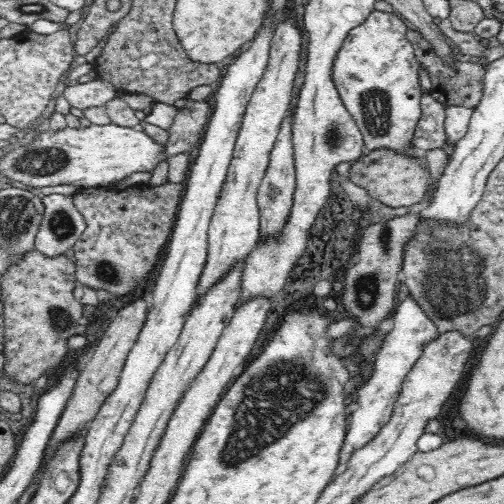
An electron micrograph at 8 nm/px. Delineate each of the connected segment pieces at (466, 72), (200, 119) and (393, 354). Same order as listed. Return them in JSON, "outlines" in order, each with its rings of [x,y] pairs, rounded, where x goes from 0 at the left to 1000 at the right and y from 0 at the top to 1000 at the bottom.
{"outlines":[[[[821,56],[810,58],[806,73],[821,93],[821,113],[825,113],[829,129],[851,147],[855,175],[847,185],[853,192],[883,214],[905,210],[909,214],[944,216],[958,188],[962,129],[954,123],[917,123],[899,117],[889,123],[889,109],[867,107],[859,85]]],[[[373,194],[367,212],[349,224],[349,236],[333,262],[333,278],[321,286],[325,310],[343,312],[355,304],[377,302],[383,290],[389,290],[401,274],[405,250],[413,246],[417,214],[407,200],[381,200]]],[[[810,587],[778,619],[782,651],[762,667],[758,690],[734,726],[718,766],[708,766],[710,812],[688,833],[685,863],[673,893],[673,907],[661,946],[675,944],[685,931],[694,905],[706,891],[718,889],[776,827],[786,792],[794,786],[802,752],[817,724],[831,712],[843,683],[871,665],[865,645],[833,615],[825,597]]]]}

